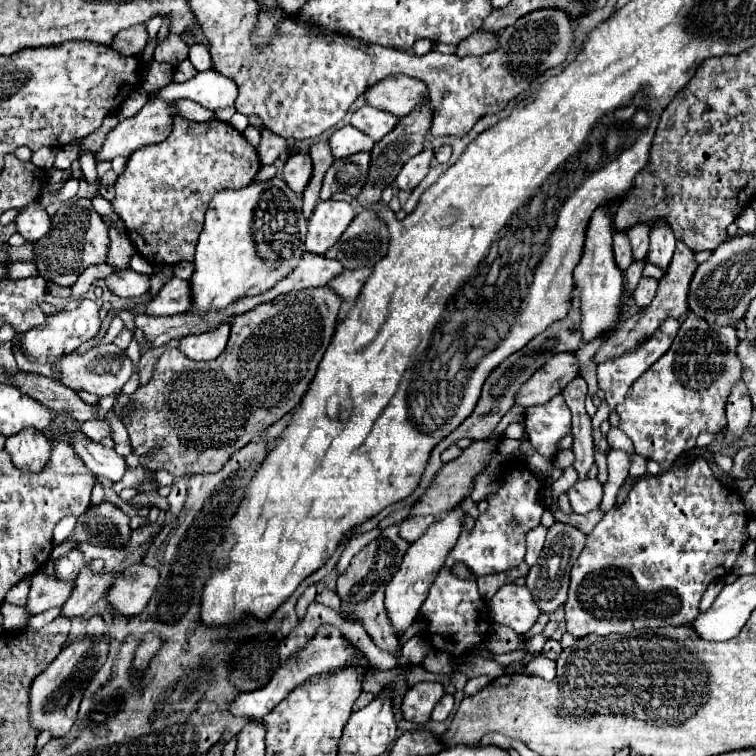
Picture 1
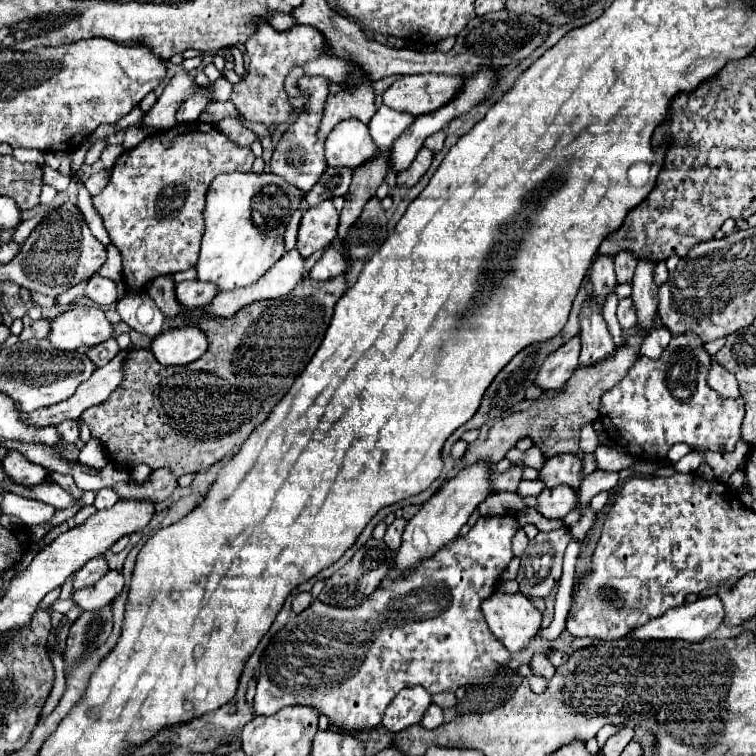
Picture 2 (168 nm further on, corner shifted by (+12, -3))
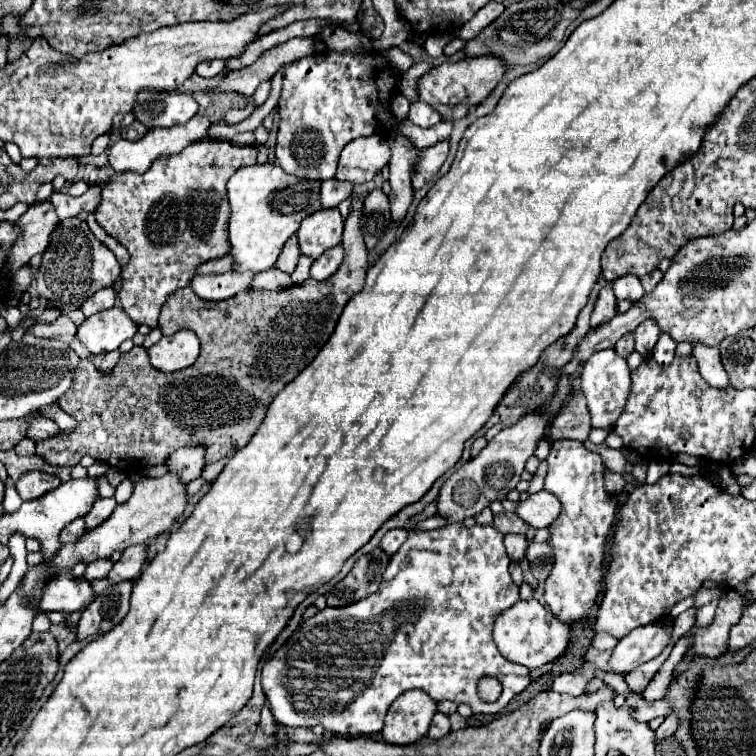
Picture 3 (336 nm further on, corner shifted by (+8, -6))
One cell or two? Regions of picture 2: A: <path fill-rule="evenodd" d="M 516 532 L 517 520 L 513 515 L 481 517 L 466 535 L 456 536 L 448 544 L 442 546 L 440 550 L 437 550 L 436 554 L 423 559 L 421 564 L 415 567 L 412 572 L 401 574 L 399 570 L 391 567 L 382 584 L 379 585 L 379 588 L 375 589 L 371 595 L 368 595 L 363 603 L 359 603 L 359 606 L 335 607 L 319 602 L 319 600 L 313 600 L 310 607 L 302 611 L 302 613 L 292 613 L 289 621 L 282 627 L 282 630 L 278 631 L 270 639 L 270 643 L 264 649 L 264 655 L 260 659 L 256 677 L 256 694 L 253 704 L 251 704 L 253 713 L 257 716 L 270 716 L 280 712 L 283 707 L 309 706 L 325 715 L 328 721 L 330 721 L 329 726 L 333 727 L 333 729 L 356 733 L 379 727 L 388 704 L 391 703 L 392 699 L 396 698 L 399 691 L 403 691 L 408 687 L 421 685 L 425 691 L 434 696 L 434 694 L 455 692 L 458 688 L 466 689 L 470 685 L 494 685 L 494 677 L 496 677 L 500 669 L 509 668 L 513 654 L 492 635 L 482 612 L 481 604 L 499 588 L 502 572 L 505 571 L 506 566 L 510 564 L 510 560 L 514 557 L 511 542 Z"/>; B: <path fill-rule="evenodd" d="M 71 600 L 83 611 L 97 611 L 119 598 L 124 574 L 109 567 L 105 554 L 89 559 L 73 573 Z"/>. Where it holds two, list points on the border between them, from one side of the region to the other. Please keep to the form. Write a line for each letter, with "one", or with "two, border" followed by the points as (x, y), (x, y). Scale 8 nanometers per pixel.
A: one
B: two, border (111, 569), (91, 584), (74, 590)

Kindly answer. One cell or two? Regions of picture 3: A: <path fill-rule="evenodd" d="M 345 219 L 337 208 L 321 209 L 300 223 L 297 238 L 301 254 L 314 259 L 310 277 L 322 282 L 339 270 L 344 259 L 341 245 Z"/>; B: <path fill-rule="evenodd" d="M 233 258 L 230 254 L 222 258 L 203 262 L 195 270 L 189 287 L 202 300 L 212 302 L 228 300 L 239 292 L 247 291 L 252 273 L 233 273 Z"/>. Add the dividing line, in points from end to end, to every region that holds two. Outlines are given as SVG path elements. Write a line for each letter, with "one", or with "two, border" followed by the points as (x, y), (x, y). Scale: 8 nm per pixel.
A: two, border (340, 245), (334, 245), (326, 249), (314, 259)
B: two, border (231, 271), (213, 273), (195, 275)

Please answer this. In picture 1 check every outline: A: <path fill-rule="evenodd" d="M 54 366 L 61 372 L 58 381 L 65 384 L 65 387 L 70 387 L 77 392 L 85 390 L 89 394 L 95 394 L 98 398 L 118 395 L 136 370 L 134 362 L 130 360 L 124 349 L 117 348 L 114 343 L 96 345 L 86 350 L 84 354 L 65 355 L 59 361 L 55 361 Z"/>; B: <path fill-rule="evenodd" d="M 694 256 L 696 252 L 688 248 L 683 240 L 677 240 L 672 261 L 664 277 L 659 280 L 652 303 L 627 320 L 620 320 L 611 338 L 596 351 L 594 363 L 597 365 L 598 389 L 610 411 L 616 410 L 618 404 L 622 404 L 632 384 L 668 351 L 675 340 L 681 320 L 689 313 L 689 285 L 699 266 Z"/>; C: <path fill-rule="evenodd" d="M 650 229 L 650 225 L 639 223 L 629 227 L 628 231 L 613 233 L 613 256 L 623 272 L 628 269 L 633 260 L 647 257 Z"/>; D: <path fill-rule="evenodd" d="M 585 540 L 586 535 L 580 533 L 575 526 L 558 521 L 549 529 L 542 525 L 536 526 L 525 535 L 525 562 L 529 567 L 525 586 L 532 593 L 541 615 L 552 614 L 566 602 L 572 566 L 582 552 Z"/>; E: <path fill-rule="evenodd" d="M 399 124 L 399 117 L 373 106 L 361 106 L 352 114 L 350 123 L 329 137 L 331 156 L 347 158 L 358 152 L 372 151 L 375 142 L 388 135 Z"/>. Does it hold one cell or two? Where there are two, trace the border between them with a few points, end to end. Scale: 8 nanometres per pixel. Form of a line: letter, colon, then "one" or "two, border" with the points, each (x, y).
A: one
B: two, border (680, 321), (669, 316), (649, 336), (633, 347), (619, 355), (609, 357), (597, 365)
C: two, border (626, 231), (630, 245), (633, 259)
D: two, border (548, 529), (539, 555), (535, 563), (529, 567)
E: two, border (349, 124), (362, 132), (375, 141)

